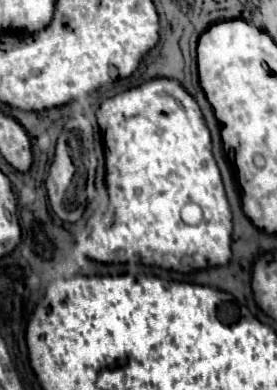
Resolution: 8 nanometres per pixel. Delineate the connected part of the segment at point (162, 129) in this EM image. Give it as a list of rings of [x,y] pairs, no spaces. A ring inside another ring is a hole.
[[[157,77],[135,89],[119,93],[101,103],[97,109],[97,121],[103,129],[105,146],[105,187],[109,195],[107,215],[113,221],[105,221],[105,215],[101,217],[99,225],[95,225],[89,235],[85,255],[99,263],[127,263],[129,259],[139,259],[145,265],[157,265],[179,273],[227,265],[231,259],[231,207],[223,189],[219,167],[211,153],[211,135],[205,127],[201,109],[181,83]],[[187,201],[193,201],[203,209],[205,219],[195,227],[181,219],[181,207]]]

